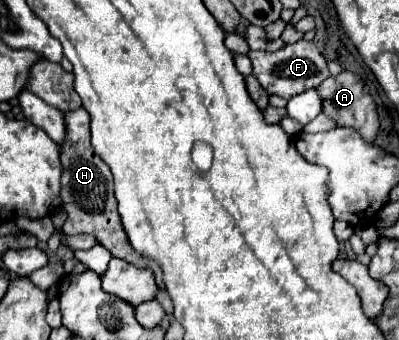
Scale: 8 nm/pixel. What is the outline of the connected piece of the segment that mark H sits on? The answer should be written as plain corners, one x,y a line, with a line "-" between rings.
85,108
65,112
65,140
59,144
59,158
61,158
61,206
67,212
67,220
63,224
63,234
91,234
97,238
101,246
105,246
115,258
127,260
137,268
149,268
155,274
156,284
163,288
163,274
154,260
145,260
137,256
133,246
127,240
127,234
121,226
117,214
117,200
113,196
113,176
109,166
93,152
89,142
89,112

